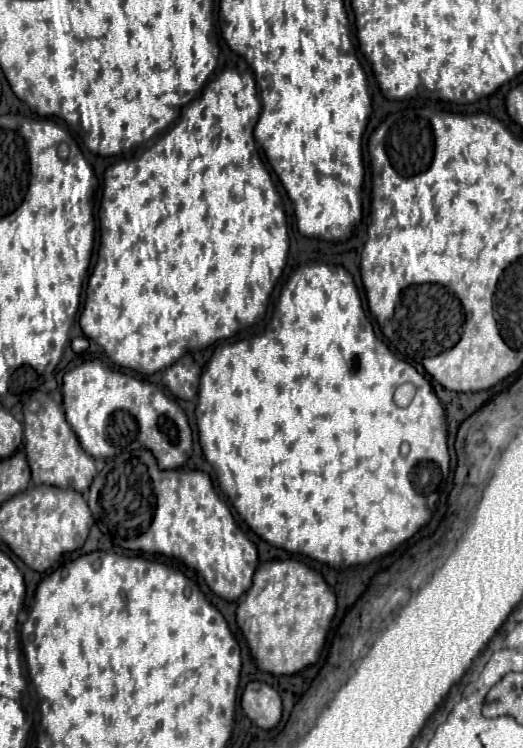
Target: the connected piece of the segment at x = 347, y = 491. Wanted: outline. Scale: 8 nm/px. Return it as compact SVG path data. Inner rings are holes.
M321 262L298 266L292 277L287 281L286 287L282 289L280 299L278 299L272 315L272 321L268 323L268 327L264 329L262 335L256 335L256 337L252 337L252 339L236 341L236 343L232 343L230 347L226 347L226 345L222 345L222 347L218 345L218 347L216 347L216 351L214 351L210 363L206 365L202 377L200 377L197 398L196 419L199 431L199 442L200 445L202 445L204 457L208 459L208 463L210 463L214 468L214 471L216 471L216 479L218 479L220 489L228 495L228 499L232 501L234 509L236 509L238 515L244 519L244 523L246 523L256 535L260 535L264 541L268 541L270 545L280 547L280 549L284 549L284 551L288 551L288 553L294 553L294 555L304 555L304 557L316 559L316 561L326 563L326 565L330 565L330 567L334 567L334 569L340 569L340 567L358 567L358 565L368 565L368 563L372 563L374 559L392 553L394 549L398 549L404 541L408 541L414 533L418 533L418 531L430 521L430 511L426 511L426 499L424 499L422 495L414 493L414 487L412 487L412 481L410 481L410 473L412 473L412 469L414 469L420 461L434 461L434 463L438 463L440 469L444 471L444 481L446 481L450 471L450 453L448 453L448 445L446 445L444 407L442 407L442 403L438 401L438 397L434 395L430 383L428 383L428 381L426 381L426 379L424 379L412 365L408 365L406 361L396 359L396 357L392 355L392 351L390 351L390 349L376 337L376 333L374 333L374 329L372 329L372 323L368 321L368 317L366 317L366 313L364 313L364 309L362 309L362 301L360 301L360 295L358 295L358 291L356 291L356 285L354 285L354 281L352 281L352 275L350 275L346 269L342 269L341 266L327 265ZM408 381L414 383L414 389L416 389L416 391L414 391L414 401L412 401L406 409L400 409L400 407L396 407L396 405L392 403L392 395L394 395L394 389L396 389L398 385L408 383Z

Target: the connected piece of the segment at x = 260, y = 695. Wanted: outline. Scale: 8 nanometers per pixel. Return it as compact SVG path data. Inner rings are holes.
M250 681L240 699L242 711L260 729L274 729L282 719L282 701L276 689L262 681Z

